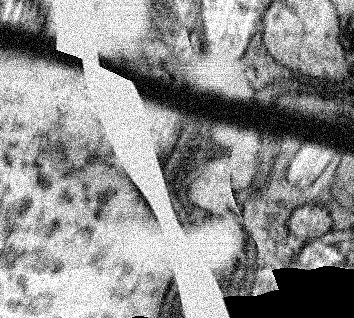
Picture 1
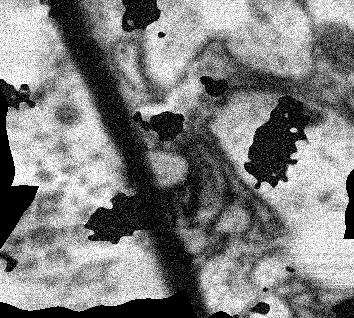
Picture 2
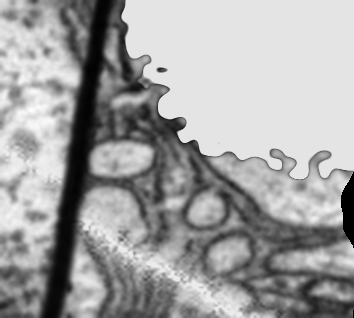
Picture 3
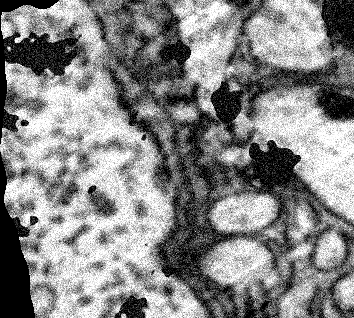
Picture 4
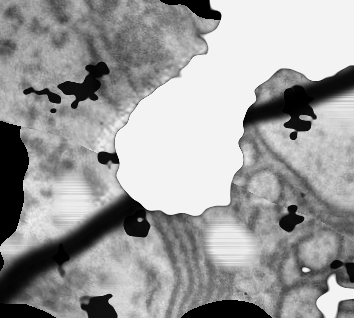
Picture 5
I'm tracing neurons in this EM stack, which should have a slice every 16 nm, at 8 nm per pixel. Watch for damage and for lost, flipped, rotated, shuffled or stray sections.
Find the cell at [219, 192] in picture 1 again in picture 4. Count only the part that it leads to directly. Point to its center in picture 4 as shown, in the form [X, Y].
[248, 262]

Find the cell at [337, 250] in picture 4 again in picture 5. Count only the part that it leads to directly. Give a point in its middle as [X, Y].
[264, 190]

